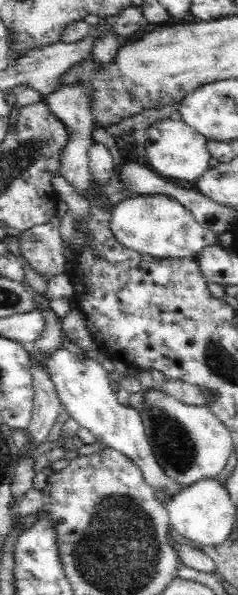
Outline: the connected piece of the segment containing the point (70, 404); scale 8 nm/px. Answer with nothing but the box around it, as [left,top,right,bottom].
[45,349,185,502]

